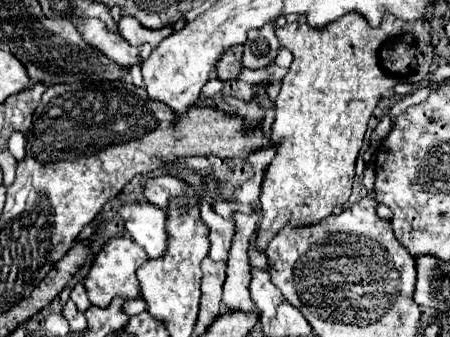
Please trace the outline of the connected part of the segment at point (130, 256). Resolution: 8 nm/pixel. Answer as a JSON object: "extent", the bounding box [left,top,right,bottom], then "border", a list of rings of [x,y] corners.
{"extent":[85,238,149,306],"border":[[[113,238],[93,260],[93,266],[85,278],[85,288],[89,294],[89,300],[93,306],[109,306],[111,300],[115,296],[125,296],[125,300],[129,298],[137,298],[139,296],[139,284],[137,284],[137,276],[135,270],[145,264],[149,260],[149,256],[145,254],[145,250],[133,242],[131,238]]]}

